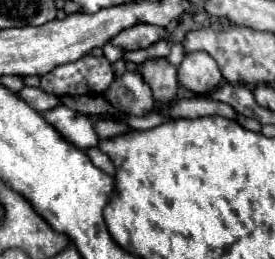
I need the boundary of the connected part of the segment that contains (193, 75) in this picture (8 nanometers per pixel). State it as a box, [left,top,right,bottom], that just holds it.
[177,52,223,94]

